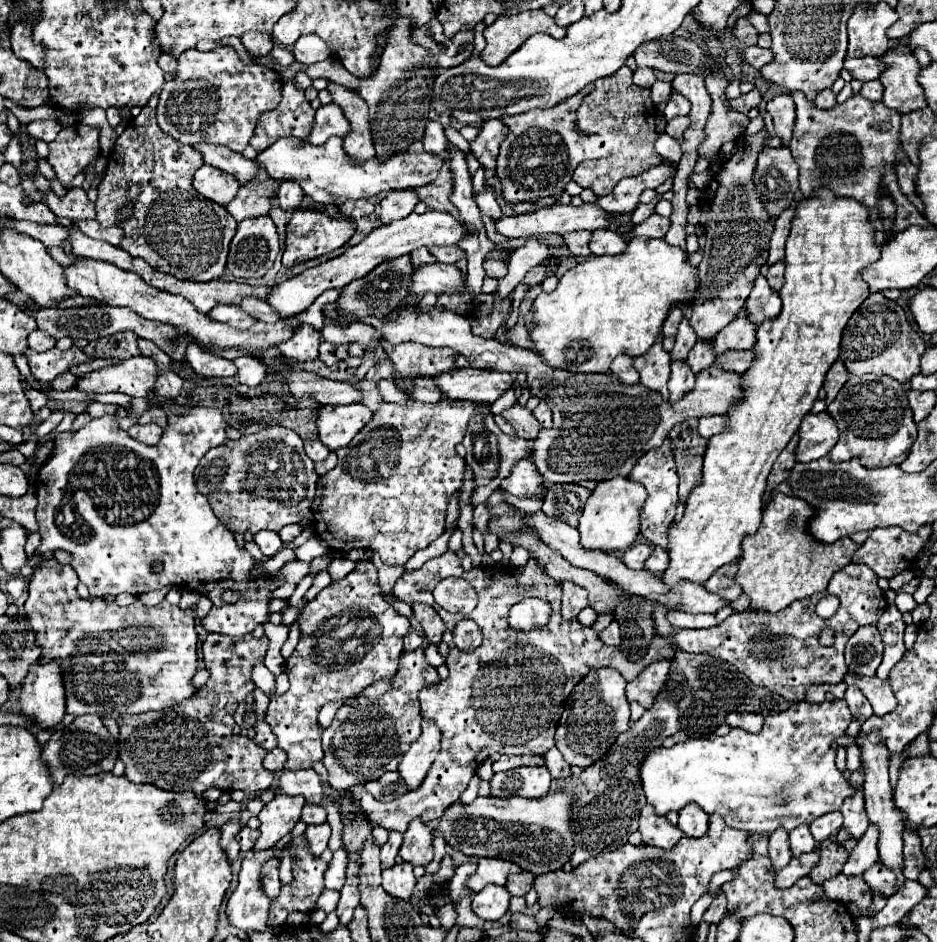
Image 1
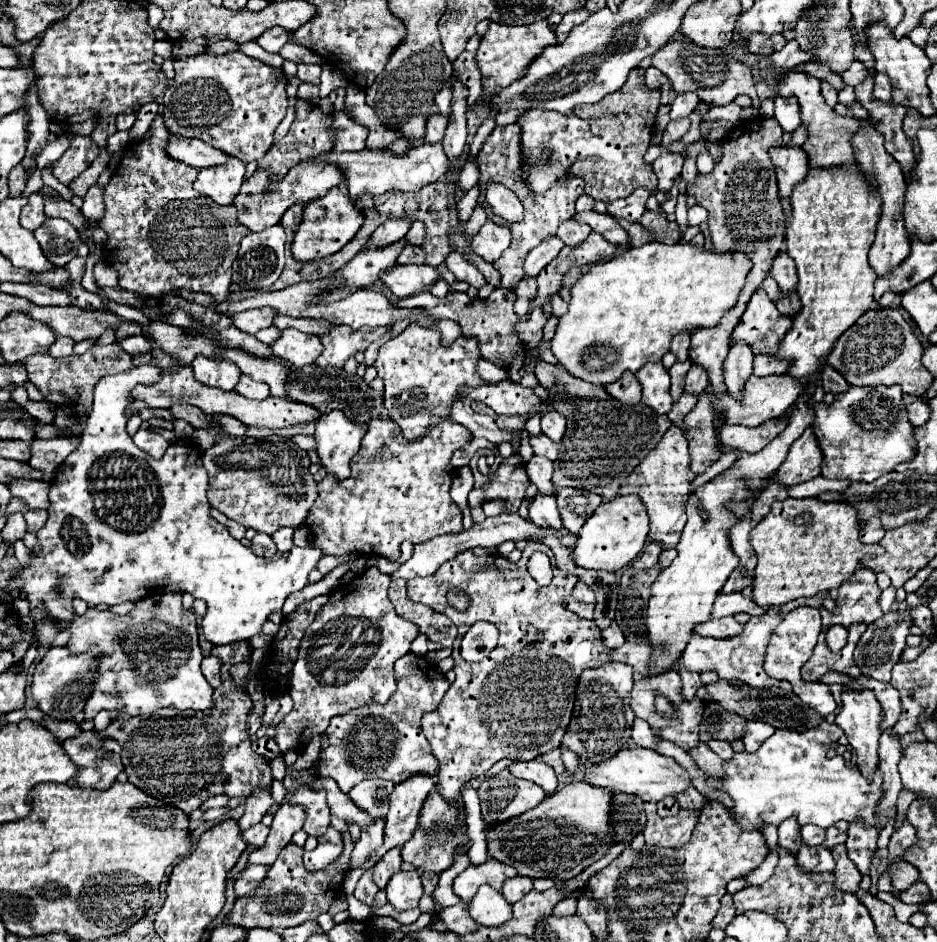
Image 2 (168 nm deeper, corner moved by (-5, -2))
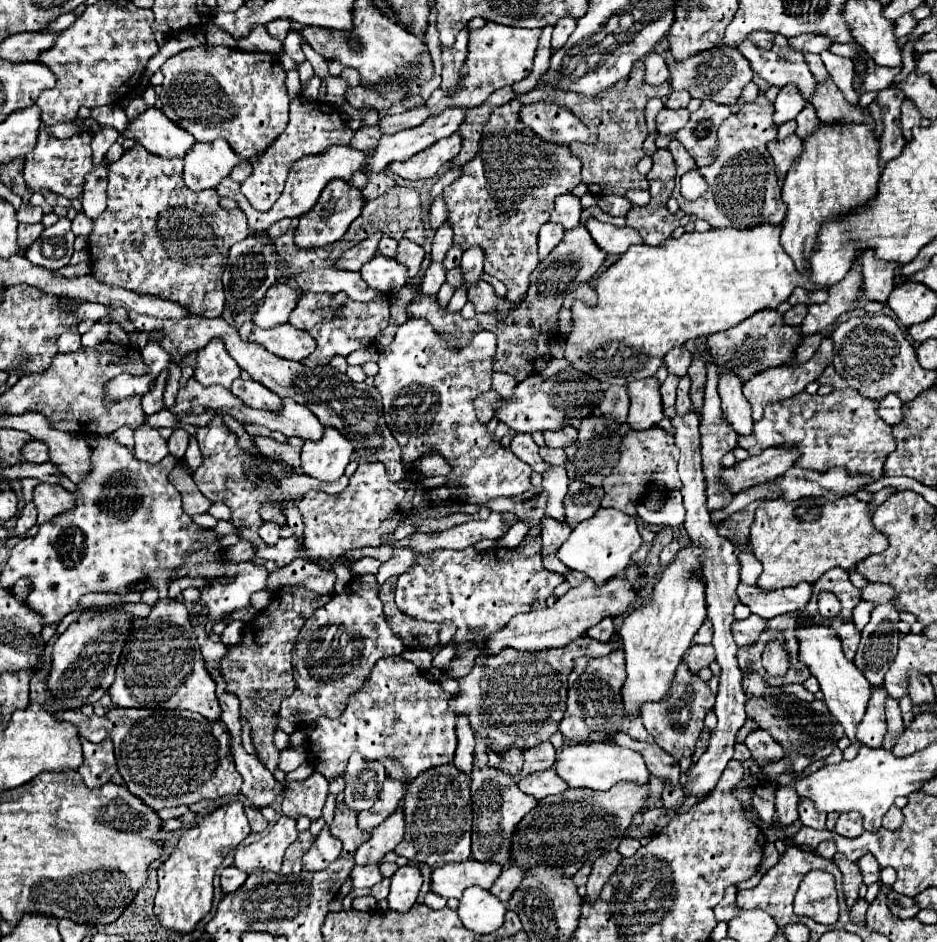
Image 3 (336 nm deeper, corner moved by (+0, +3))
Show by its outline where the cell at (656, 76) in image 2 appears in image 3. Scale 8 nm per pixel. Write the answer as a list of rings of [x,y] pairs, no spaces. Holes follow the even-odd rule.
[[[649,53],[645,59],[645,81],[649,85],[661,85],[663,81],[669,79],[669,69],[667,69],[667,63],[663,59],[663,55],[659,53]]]

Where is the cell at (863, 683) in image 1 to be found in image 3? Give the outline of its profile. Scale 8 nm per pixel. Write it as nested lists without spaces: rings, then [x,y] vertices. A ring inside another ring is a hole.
[[[883,687],[873,689],[867,713],[863,717],[863,721],[857,727],[857,739],[871,749],[883,747],[883,737],[887,735],[887,723],[885,723],[885,703],[887,699],[887,691]]]

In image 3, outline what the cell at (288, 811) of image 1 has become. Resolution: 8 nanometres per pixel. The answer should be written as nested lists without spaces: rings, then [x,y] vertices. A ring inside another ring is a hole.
[[[281,815],[273,829],[259,841],[249,847],[237,847],[235,851],[235,867],[245,873],[253,873],[257,869],[279,871],[283,863],[285,849],[297,839],[295,819]]]

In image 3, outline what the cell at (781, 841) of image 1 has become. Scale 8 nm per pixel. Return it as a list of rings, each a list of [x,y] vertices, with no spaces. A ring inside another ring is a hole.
[[[779,787],[779,789],[777,789],[775,811],[779,813],[779,821],[781,821],[781,823],[791,825],[793,821],[799,819],[799,815],[797,815],[797,805],[799,805],[799,795],[795,793],[793,787]]]

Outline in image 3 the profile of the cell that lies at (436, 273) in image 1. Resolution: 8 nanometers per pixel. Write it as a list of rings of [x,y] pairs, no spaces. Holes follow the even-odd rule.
[[[379,253],[369,263],[365,263],[359,273],[371,289],[381,293],[397,293],[407,281],[407,269],[395,259],[387,259]]]

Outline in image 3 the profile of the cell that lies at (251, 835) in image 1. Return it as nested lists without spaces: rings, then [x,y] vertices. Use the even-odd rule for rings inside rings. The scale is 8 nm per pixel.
[[[245,807],[245,813],[247,813],[247,819],[251,823],[253,833],[263,833],[269,827],[269,821],[261,815],[261,811],[257,807]]]

